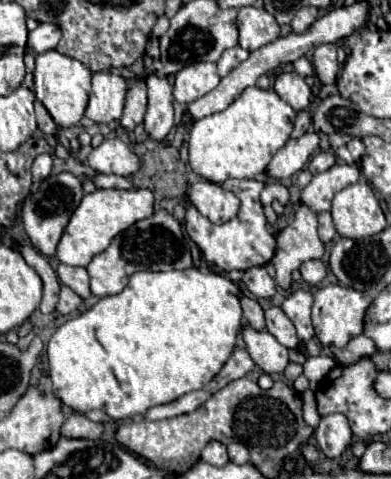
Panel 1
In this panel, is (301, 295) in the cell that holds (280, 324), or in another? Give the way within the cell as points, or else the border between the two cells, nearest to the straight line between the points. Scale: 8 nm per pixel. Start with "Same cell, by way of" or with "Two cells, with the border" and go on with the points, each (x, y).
Two cells, with the border (279, 305), (287, 315), (287, 318), (295, 325), (301, 346)

